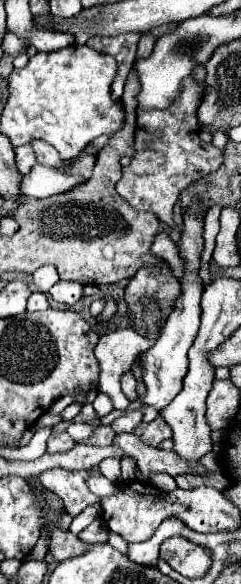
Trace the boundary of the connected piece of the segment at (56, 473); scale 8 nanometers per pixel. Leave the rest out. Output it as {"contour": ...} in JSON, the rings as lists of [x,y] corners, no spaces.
{"contour":[[[97,466],[91,470],[75,470],[75,472],[65,468],[51,468],[45,470],[39,476],[39,480],[43,486],[47,486],[65,502],[65,512],[75,518],[83,508],[99,502],[99,498],[87,488],[87,478],[97,474],[99,474]]]}

